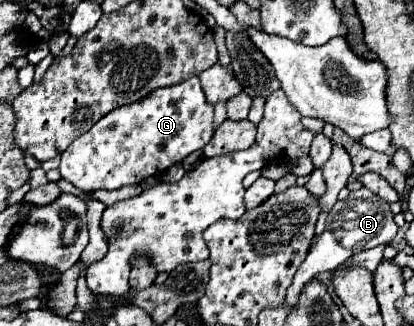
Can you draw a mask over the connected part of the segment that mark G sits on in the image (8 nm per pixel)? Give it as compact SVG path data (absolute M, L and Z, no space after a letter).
M195 75L185 83L151 91L137 103L109 111L61 153L59 173L81 191L115 191L165 173L193 151L203 149L211 137L213 107L205 101L199 75Z

